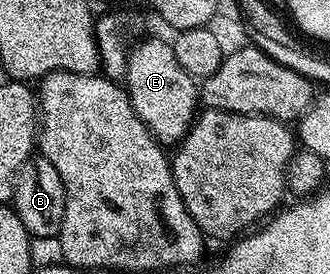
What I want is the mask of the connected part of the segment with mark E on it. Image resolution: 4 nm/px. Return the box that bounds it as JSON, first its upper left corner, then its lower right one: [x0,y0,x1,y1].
[125,38,201,144]

